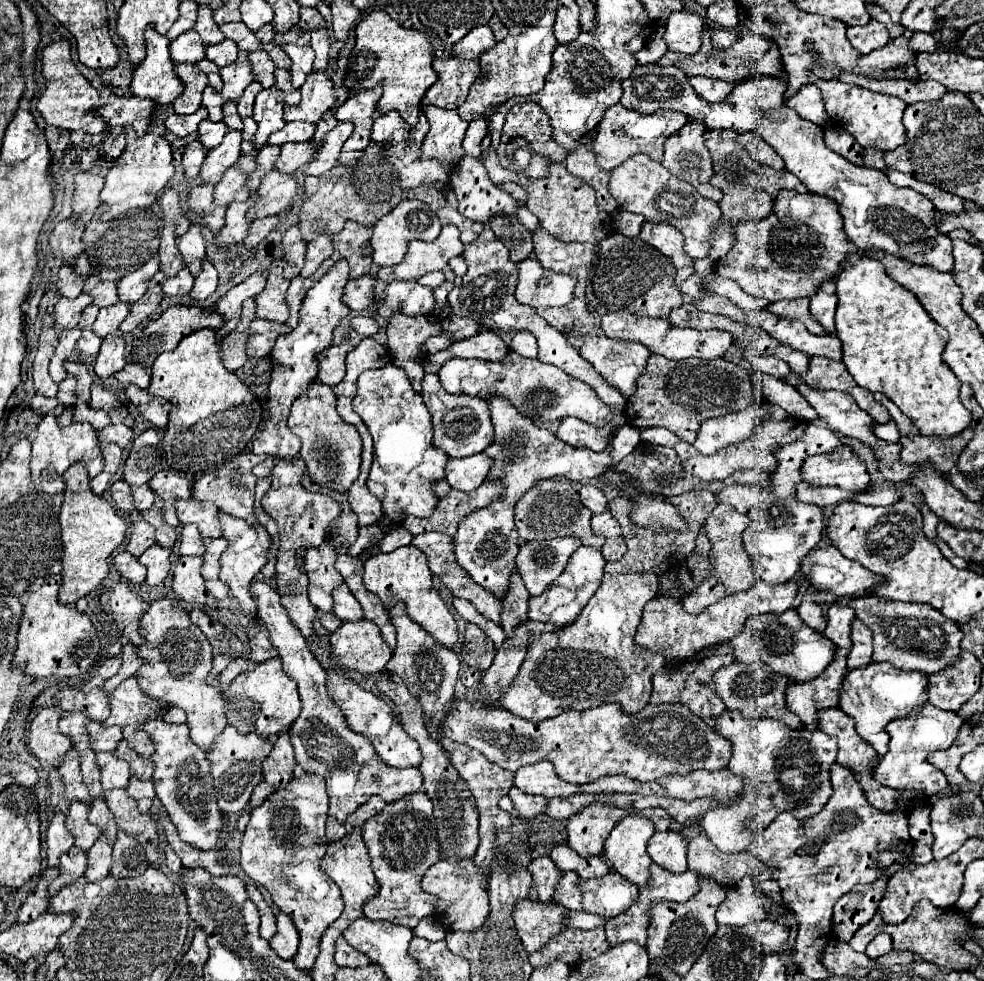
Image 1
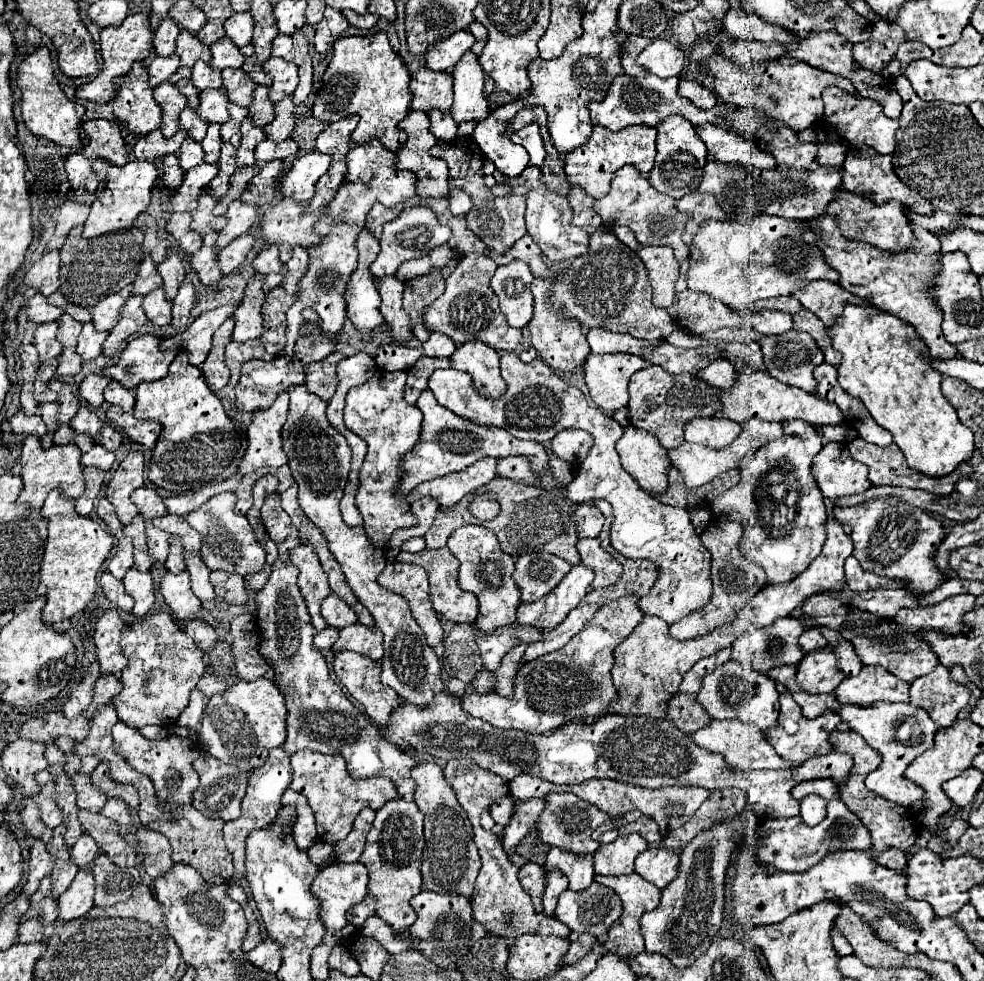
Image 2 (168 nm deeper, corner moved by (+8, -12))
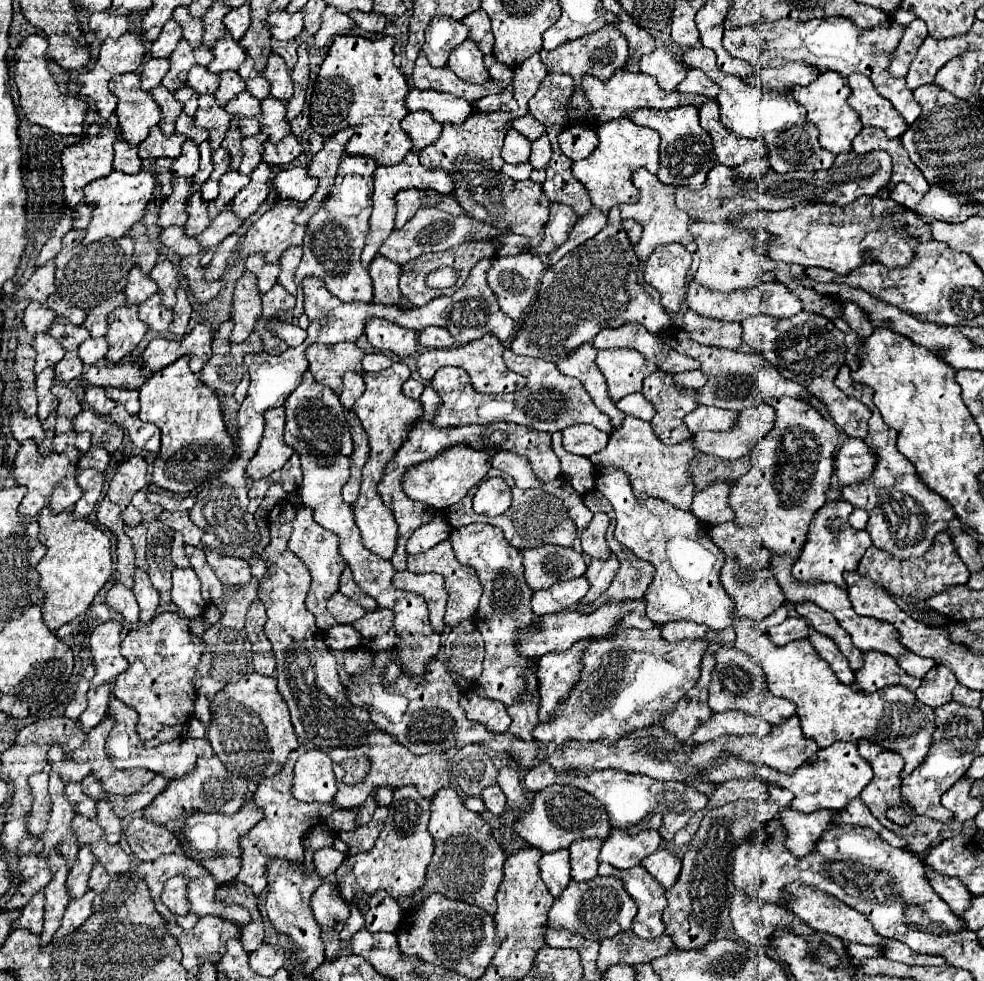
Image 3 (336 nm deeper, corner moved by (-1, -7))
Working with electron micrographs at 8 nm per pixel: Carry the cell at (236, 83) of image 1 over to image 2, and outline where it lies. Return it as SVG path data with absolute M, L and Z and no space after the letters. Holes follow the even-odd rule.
M207 90L199 92L199 108L197 114L203 122L207 124L223 124L229 120L229 110L227 110L227 96L225 92L219 90Z

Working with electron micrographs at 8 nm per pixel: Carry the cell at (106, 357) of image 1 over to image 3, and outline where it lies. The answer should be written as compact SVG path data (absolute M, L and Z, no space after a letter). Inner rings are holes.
M86 387L84 401L90 405L90 409L94 409L98 413L110 413L110 409L116 407L116 403L110 401L106 397L106 391L100 389L100 387Z

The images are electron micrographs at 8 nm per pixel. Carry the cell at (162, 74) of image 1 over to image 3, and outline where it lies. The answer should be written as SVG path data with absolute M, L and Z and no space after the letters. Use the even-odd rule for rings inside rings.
M136 73L116 75L110 83L112 93L118 97L118 123L122 137L128 143L142 143L150 129L162 121L158 103L148 91L140 89L140 77Z

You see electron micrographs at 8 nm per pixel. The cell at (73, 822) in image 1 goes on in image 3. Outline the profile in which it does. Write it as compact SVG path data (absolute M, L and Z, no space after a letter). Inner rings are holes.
M54 849L48 855L48 865L54 869L52 881L46 885L44 895L46 895L46 911L44 911L44 929L42 929L42 945L52 941L52 935L60 927L60 919L64 917L64 911L70 901L70 893L66 887L66 879L70 869L66 867L66 861L58 849Z

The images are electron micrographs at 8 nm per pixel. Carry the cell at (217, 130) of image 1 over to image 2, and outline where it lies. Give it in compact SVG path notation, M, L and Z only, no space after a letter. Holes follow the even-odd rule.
M185 138L185 142L181 144L181 154L179 154L179 168L181 170L189 170L195 168L197 164L203 162L203 148L199 142Z

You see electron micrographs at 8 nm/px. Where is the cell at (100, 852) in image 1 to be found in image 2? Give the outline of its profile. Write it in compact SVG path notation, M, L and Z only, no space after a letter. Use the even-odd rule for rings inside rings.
M79 870L67 892L59 898L59 916L55 922L69 922L85 916L93 908L93 876L91 872Z

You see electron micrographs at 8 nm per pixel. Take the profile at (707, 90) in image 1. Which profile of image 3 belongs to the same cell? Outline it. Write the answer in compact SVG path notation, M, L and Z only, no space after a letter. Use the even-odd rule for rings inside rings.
M688 69L686 79L676 87L682 93L696 93L696 95L706 95L710 99L716 99L716 95L720 93L720 87L716 83L712 83L704 71L700 69Z

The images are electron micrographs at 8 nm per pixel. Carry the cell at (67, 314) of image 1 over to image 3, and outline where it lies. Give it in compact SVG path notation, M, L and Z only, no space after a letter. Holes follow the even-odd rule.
M40 333L36 335L36 341L32 343L38 357L36 357L36 367L34 371L40 373L44 367L56 365L64 357L64 347L60 341L56 341L50 333Z

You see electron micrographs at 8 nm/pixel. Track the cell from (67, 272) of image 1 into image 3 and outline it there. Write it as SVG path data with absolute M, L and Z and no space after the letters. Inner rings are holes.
M30 301L30 305L24 311L22 321L24 321L28 333L46 333L54 319L56 319L56 313L50 307L46 307L44 303L38 303L38 301Z

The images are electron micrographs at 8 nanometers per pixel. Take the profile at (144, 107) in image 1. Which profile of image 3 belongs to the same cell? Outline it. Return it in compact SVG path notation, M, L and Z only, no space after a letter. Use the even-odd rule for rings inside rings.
M92 123L86 131L86 135L80 139L80 143L70 145L64 149L62 153L62 167L64 167L64 191L66 191L66 205L68 207L76 207L84 201L84 187L86 183L90 183L92 179L109 175L113 168L114 161L114 141L118 139L116 131L108 125L96 125ZM110 169L110 171L108 171Z

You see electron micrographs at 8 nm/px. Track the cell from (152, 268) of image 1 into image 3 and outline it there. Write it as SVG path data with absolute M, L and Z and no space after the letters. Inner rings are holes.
M118 291L116 295L112 295L110 299L106 299L104 303L100 303L98 307L88 311L88 317L84 321L84 327L90 331L92 337L104 337L108 331L108 315L126 303L126 293Z

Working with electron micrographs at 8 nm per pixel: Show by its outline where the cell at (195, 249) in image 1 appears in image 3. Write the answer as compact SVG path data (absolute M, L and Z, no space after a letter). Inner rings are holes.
M162 259L156 263L156 267L150 271L150 277L158 283L162 303L164 307L176 305L176 289L178 289L178 269L170 259Z

